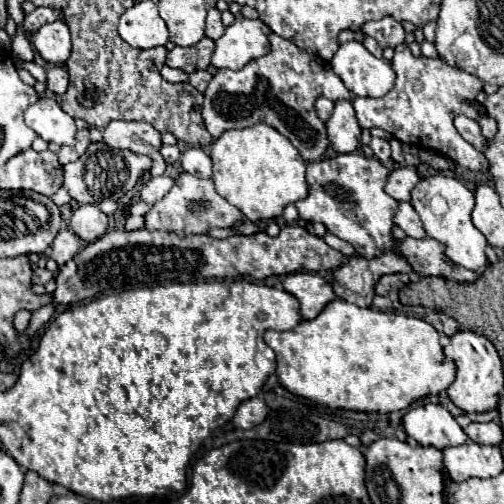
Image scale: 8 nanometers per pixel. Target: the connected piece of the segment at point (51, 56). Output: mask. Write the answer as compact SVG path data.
M61 20L45 24L33 32L31 44L39 56L51 64L65 64L71 54L71 36Z

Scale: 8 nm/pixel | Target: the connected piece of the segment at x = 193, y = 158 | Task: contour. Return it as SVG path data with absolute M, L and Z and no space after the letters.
M199 146L187 148L181 154L181 166L185 172L197 178L211 178L211 158Z

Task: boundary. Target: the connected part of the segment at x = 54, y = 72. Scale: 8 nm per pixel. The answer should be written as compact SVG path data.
M65 66L47 68L47 82L45 82L47 90L51 90L55 94L65 94L67 84L69 84L69 74L67 74Z

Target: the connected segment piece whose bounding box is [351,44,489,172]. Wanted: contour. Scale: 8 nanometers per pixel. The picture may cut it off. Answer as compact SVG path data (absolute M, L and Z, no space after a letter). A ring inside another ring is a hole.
M405 44L395 48L395 56L391 60L391 68L395 72L395 86L381 98L355 98L351 104L355 108L355 116L361 128L383 128L397 140L429 148L441 152L451 158L455 164L469 168L473 172L487 172L489 162L481 150L469 144L453 126L455 116L479 116L475 108L467 106L475 94L483 90L483 82L455 66L449 66L443 58L415 58Z

